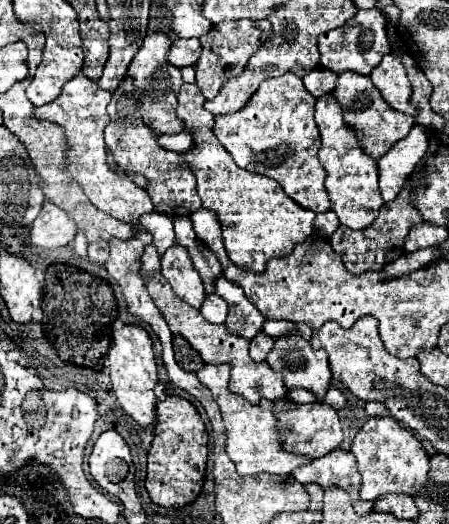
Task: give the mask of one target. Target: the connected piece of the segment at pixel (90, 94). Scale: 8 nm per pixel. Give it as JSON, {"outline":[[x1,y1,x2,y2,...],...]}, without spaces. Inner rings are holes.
{"outline":[[77,74,67,82,59,94,59,98,47,106,35,108,35,116,39,120,51,120,59,126,65,128,67,140,69,140,69,152,67,152,67,174,69,178,75,178,81,188,85,190,87,198,103,212,109,216,129,222,133,226,139,226,139,218,143,214,155,212,155,206,149,198,149,194,135,186,129,176,121,176,115,170,109,168,107,164,107,146,103,140,103,130,109,124,109,114,107,114,107,104,111,102,111,92,109,90,99,90,95,82,91,82,85,74]]}

